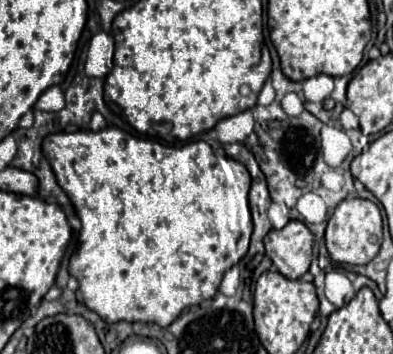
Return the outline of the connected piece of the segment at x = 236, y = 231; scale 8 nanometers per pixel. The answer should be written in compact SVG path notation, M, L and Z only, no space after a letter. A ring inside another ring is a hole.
M105 127L101 131L75 131L75 133L47 135L43 139L43 155L45 155L45 159L49 159L49 163L55 171L57 183L61 185L63 191L67 191L67 195L75 207L75 213L81 219L79 247L71 255L69 273L79 281L79 289L83 293L85 305L91 311L95 311L101 319L105 319L107 323L143 321L143 323L157 323L161 327L169 327L185 307L191 307L191 305L197 305L205 299L211 299L219 289L223 273L229 267L237 265L249 249L249 237L253 231L248 198L251 176L243 163L227 157L221 149L217 149L217 153L213 153L213 149L205 141L191 141L191 143L181 145L181 147L165 147L155 140L141 139L141 137L135 137L131 133L125 133L123 129Z

